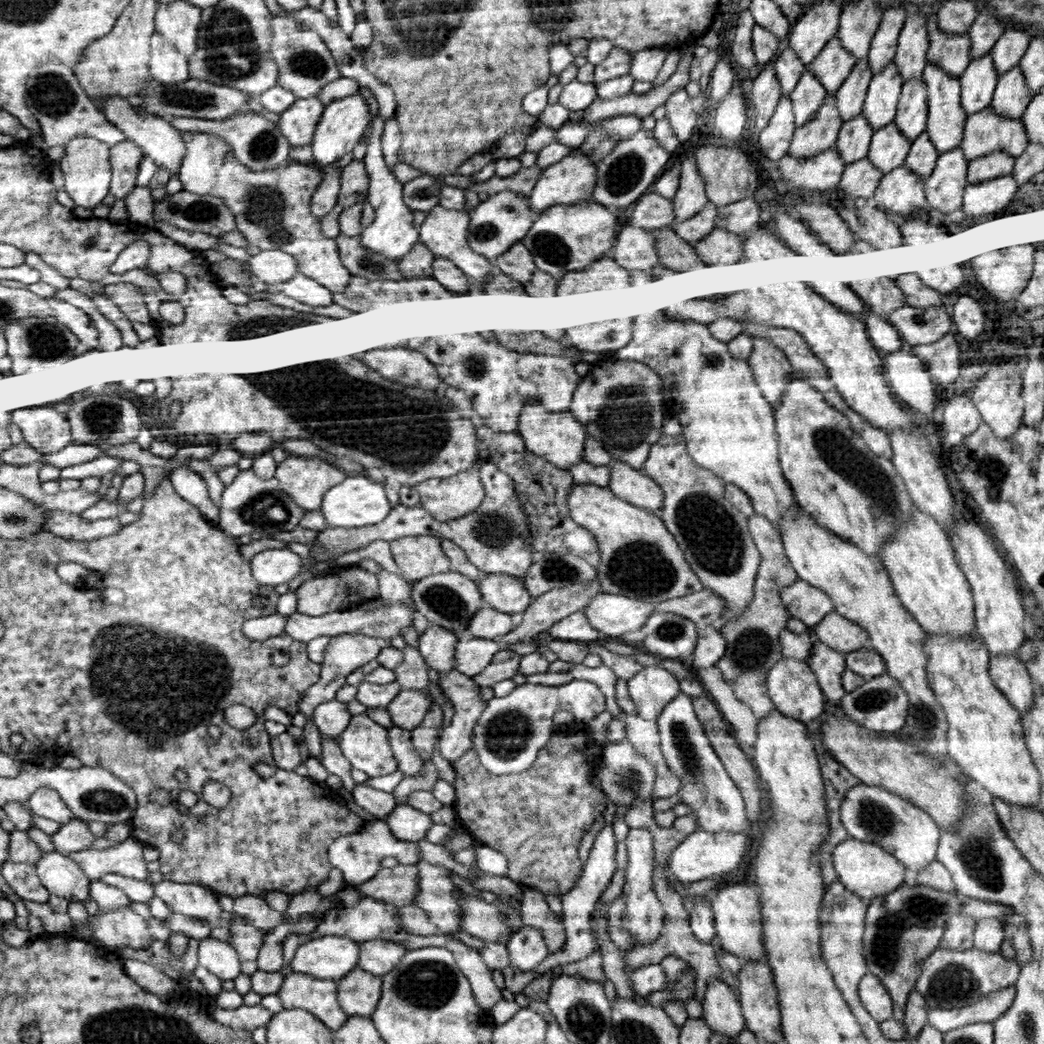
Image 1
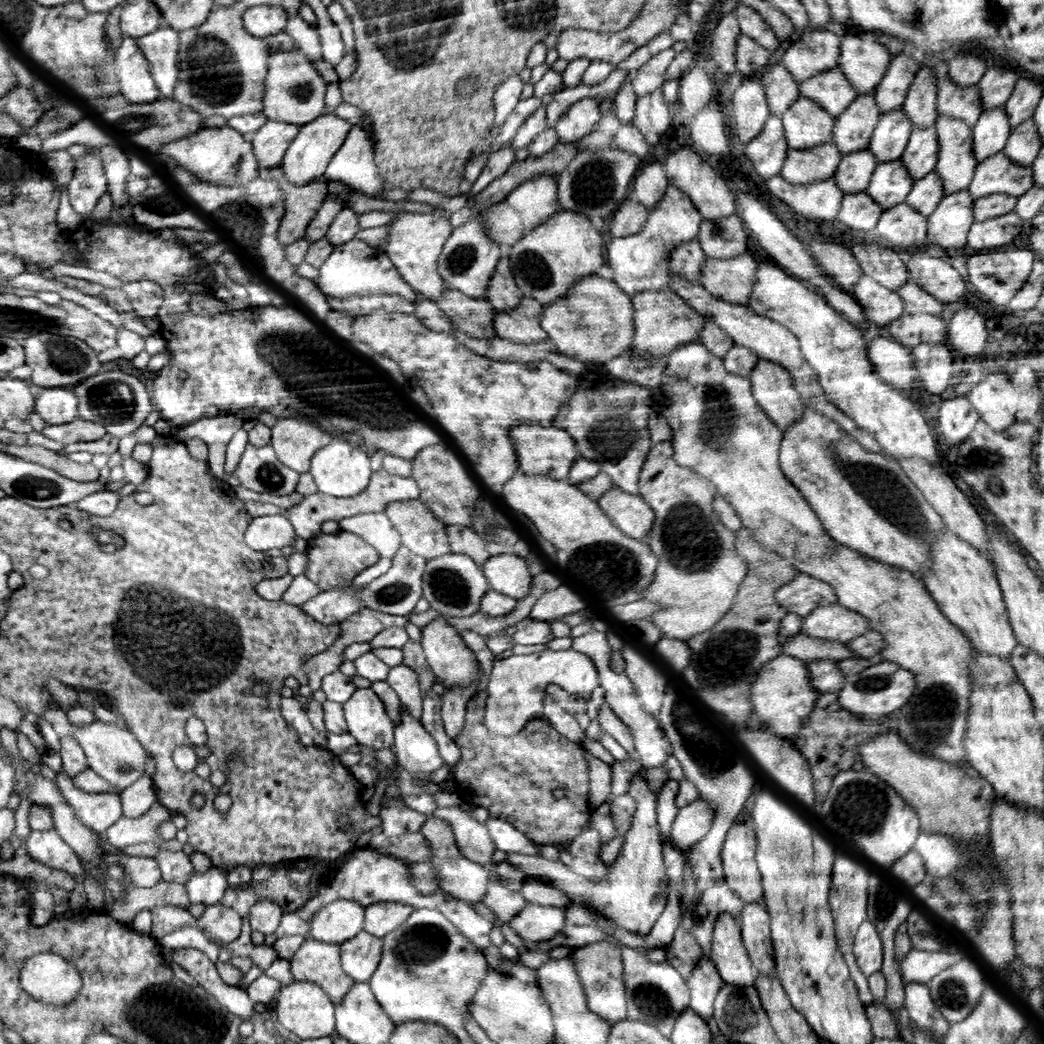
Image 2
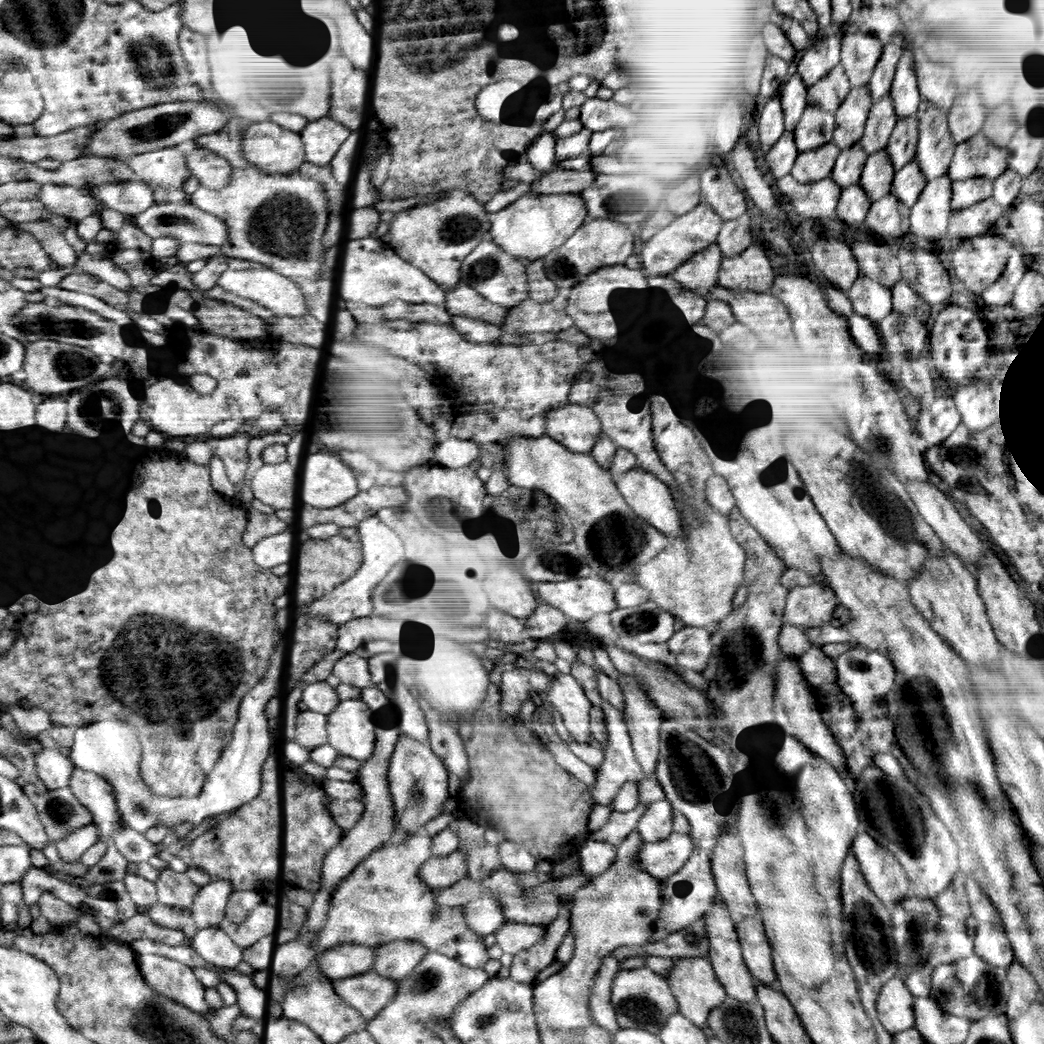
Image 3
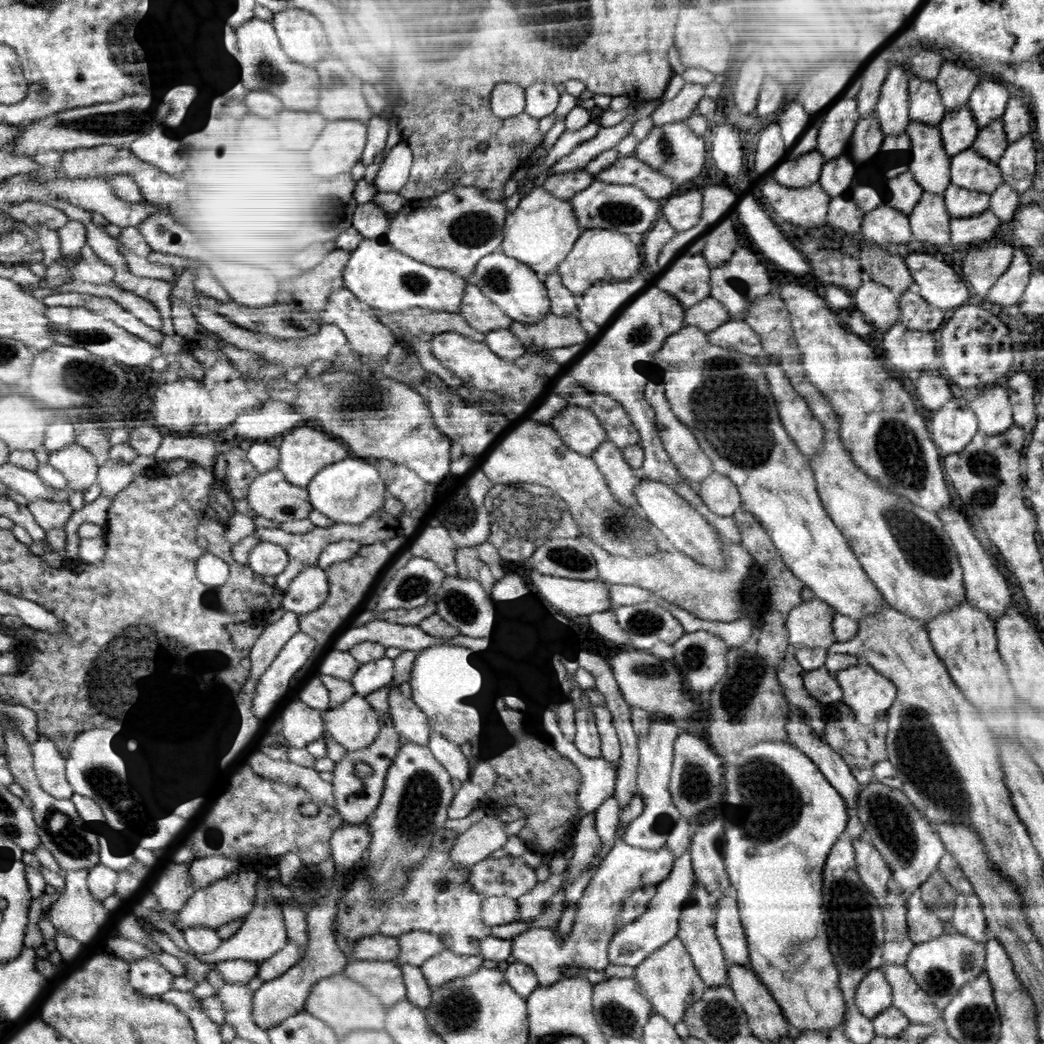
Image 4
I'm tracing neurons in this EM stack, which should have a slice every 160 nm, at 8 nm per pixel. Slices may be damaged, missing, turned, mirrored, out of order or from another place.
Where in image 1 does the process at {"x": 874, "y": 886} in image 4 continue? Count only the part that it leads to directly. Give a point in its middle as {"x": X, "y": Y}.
{"x": 866, "y": 869}

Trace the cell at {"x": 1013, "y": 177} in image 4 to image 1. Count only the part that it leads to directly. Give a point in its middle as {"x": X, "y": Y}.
{"x": 1040, "y": 122}

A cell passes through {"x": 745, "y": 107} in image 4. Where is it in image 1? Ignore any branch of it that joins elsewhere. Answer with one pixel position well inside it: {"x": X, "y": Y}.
{"x": 742, "y": 49}

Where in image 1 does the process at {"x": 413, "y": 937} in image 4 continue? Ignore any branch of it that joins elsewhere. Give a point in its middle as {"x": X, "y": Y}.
{"x": 378, "y": 956}

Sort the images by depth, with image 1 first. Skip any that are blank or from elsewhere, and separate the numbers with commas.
1, 2, 3, 4

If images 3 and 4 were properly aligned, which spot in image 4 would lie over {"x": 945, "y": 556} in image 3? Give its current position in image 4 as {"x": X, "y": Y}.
{"x": 955, "y": 574}

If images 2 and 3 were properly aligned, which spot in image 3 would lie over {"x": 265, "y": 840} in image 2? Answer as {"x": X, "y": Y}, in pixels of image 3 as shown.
{"x": 263, "y": 868}

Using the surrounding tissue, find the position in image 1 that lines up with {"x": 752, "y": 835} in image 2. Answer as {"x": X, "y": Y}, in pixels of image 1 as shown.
{"x": 741, "y": 880}

